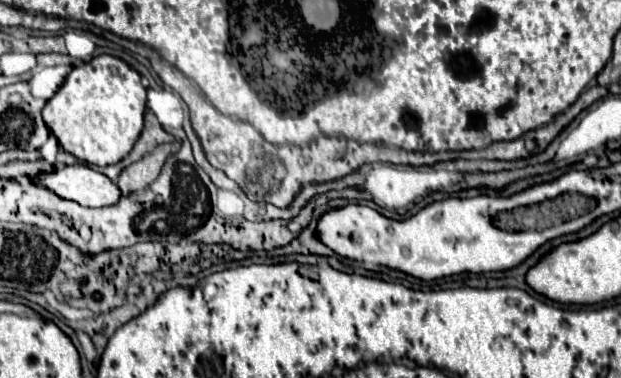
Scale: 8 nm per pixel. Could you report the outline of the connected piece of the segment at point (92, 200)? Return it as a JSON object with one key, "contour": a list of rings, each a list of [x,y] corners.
{"contour":[[[63,165],[49,173],[39,173],[35,185],[53,191],[61,199],[75,201],[83,207],[105,207],[119,201],[121,191],[109,177],[93,171],[87,165]]]}

